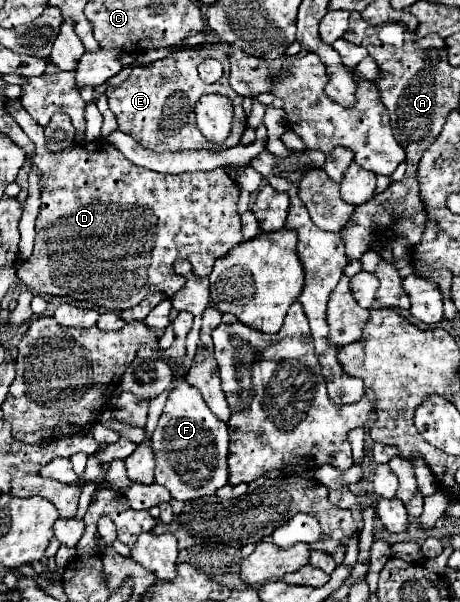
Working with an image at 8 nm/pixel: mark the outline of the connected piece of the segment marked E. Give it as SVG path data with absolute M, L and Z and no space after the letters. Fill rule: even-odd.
M174 53L174 55L168 55L168 57L164 57L164 59L160 59L160 61L156 61L156 63L152 63L150 67L138 67L138 65L134 65L134 69L132 69L132 73L130 73L130 77L118 87L118 89L110 89L108 91L108 105L110 105L110 111L116 115L116 121L118 121L118 129L120 131L124 131L124 133L128 133L136 143L140 143L142 147L146 147L146 149L150 149L150 151L156 151L156 153L162 153L162 151L184 151L184 149L212 149L212 151L224 151L224 149L228 149L228 147L234 147L234 145L238 145L240 143L240 137L242 137L242 133L244 133L244 129L246 129L246 113L244 113L244 109L242 109L242 97L238 97L238 93L234 93L234 89L230 89L230 83L228 83L228 77L230 77L230 63L228 63L228 57L226 55L216 55L216 59L218 61L222 61L222 65L224 65L224 79L220 79L218 83L212 83L212 85L208 85L208 83L204 83L200 77L198 77L198 71L196 71L196 67L198 67L198 63L202 61L202 59L206 59L208 55L202 55L202 53ZM204 93L224 93L226 97L230 97L232 101L234 101L234 127L232 127L232 133L230 133L230 137L228 137L228 141L224 143L224 149L222 147L214 147L212 143L208 143L206 141L206 137L198 131L198 127L196 127L196 121L194 121L194 105L196 105L196 101L204 95Z

